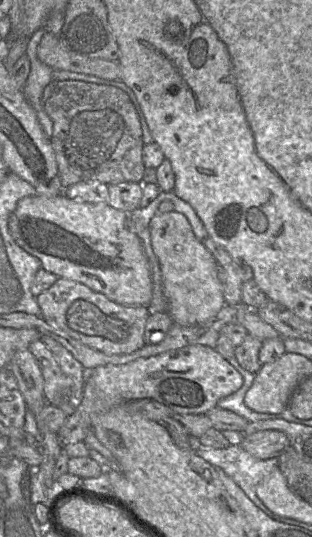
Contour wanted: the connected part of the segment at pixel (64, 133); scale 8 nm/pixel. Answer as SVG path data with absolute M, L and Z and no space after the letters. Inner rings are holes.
M53 81L43 91L42 105L53 123L50 140L63 189L82 181L99 181L106 185L141 183L146 168L142 159L143 133L139 116L125 92L116 87L82 81Z

